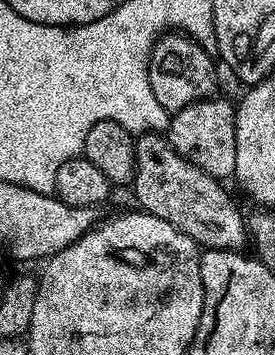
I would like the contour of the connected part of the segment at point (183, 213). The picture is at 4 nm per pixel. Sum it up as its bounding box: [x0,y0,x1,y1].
[130,132,249,250]

